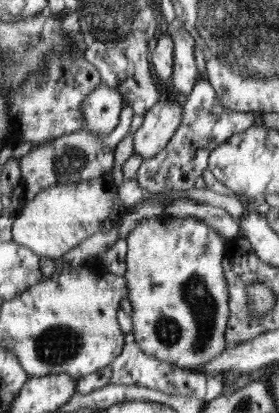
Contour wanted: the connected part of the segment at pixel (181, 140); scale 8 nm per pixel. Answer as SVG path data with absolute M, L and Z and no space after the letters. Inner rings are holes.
M203 78L196 81L191 93L186 96L182 109L181 124L165 150L152 159L143 160L136 172L137 184L151 195L163 193L166 188L172 188L177 192L192 189L195 180L202 177L208 168L211 153L231 136L243 134L249 127L257 124L258 120L256 113L242 113L225 108L217 99L209 80Z

